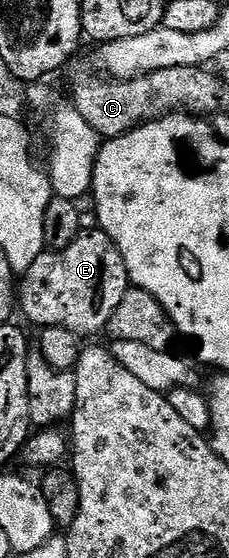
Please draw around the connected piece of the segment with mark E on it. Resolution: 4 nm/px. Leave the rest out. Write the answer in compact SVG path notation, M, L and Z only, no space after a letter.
M103 230L85 231L79 234L77 241L69 245L64 251L44 250L42 255L29 265L29 269L17 283L17 307L31 323L36 323L36 328L60 327L69 329L74 335L86 337L106 332L109 317L121 305L121 297L129 290L131 278L125 269L125 261L117 249L117 245L104 233Z

